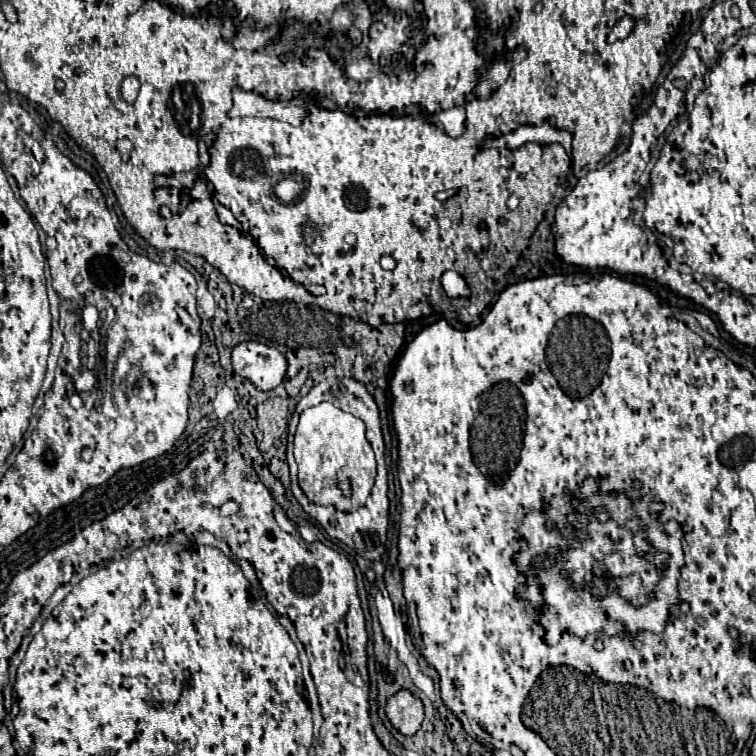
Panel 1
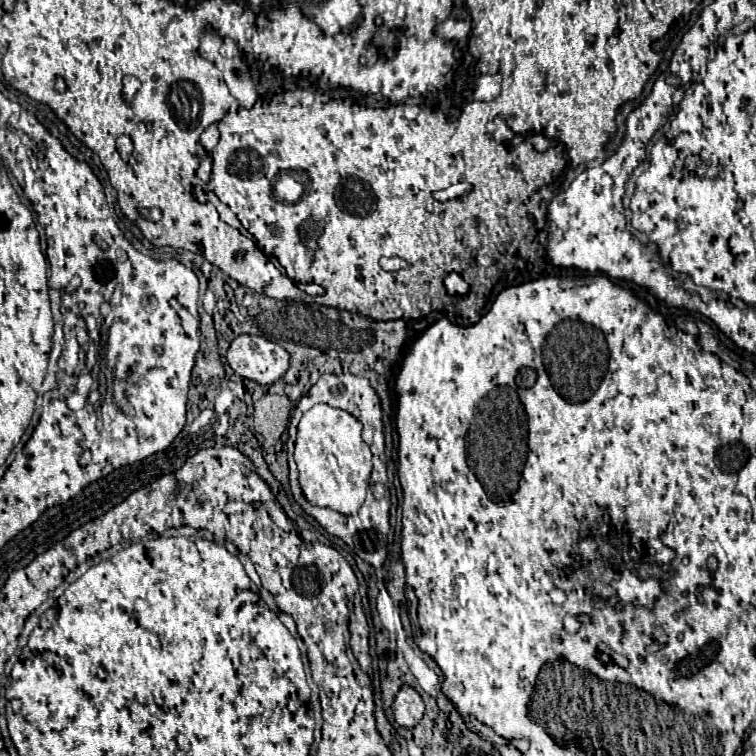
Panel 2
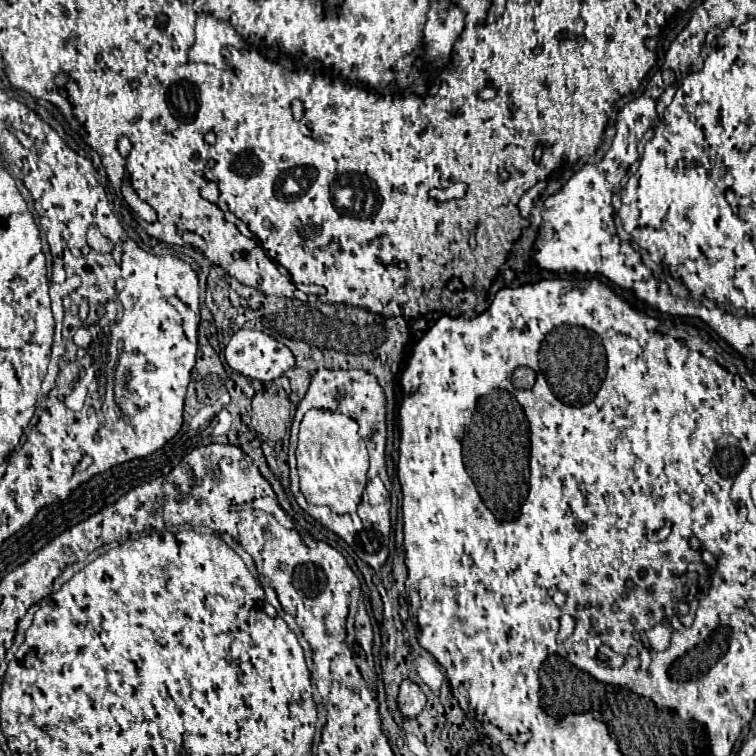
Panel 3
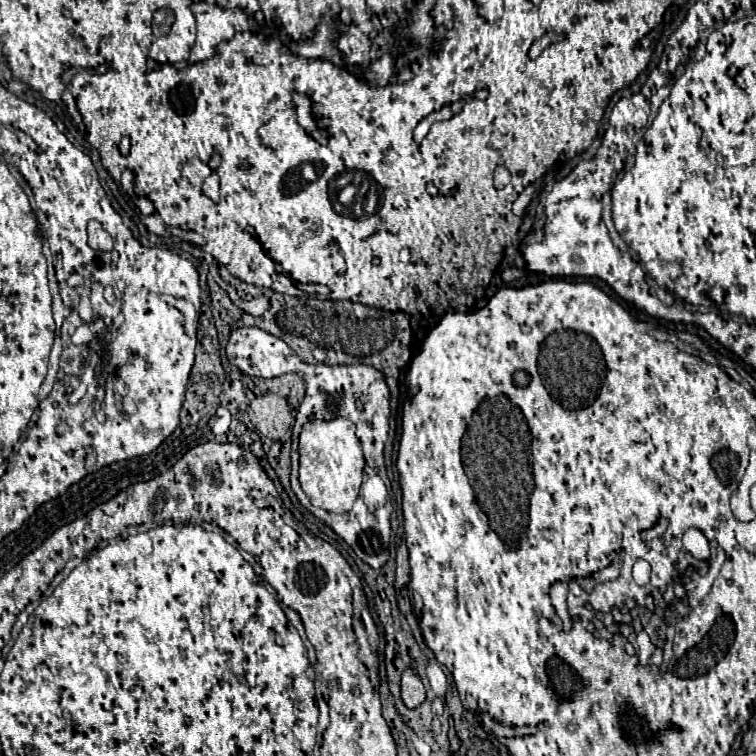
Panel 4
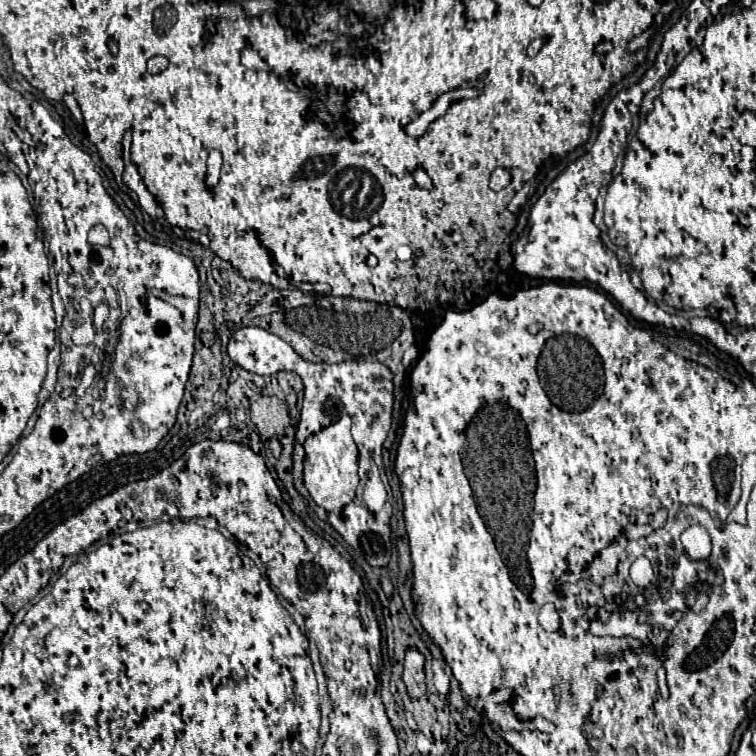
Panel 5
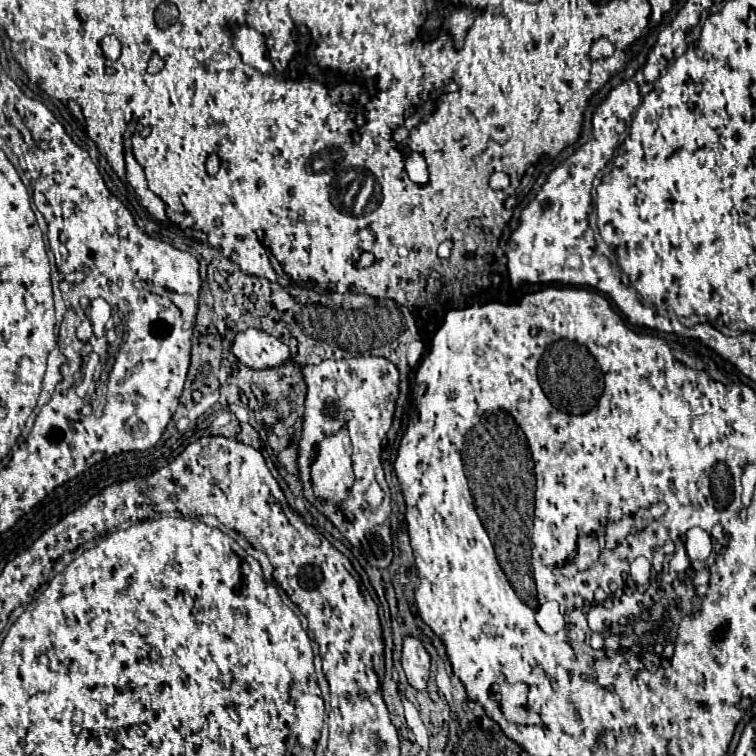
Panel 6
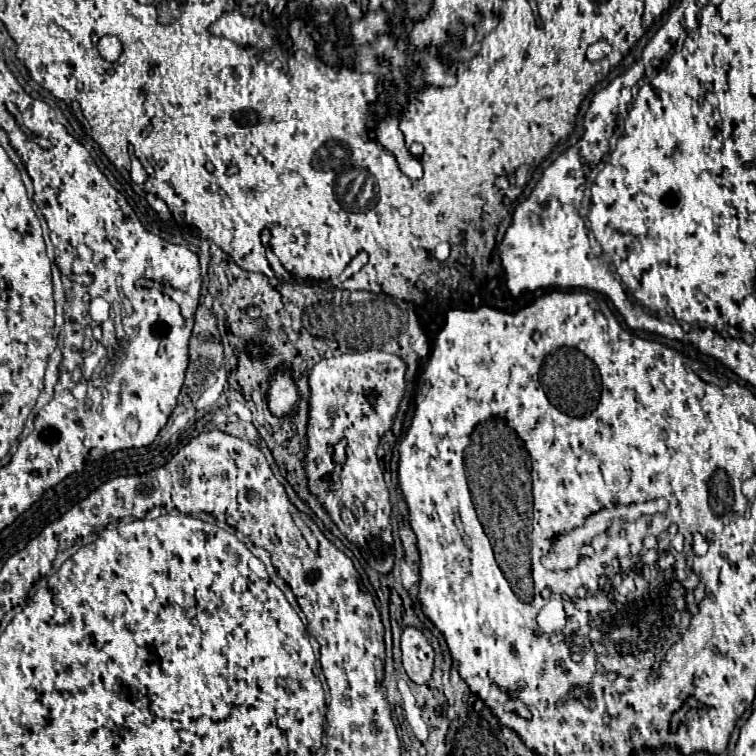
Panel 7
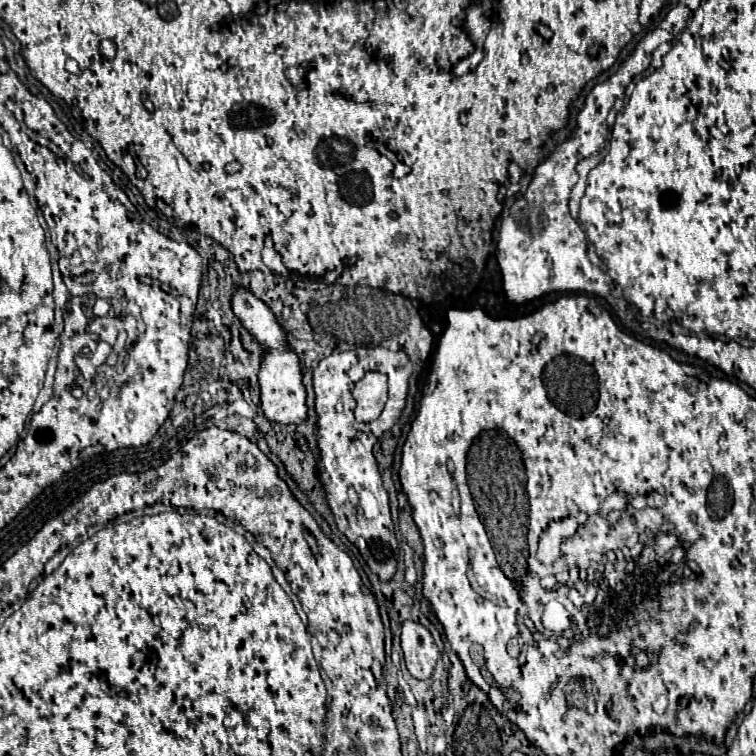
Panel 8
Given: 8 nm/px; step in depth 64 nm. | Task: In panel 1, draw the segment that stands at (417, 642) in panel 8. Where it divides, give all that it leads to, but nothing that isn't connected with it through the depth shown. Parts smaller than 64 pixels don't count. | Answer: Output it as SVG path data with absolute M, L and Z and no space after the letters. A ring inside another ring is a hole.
M400 690L386 702L386 716L390 724L404 736L414 736L424 718L422 702L408 690Z

